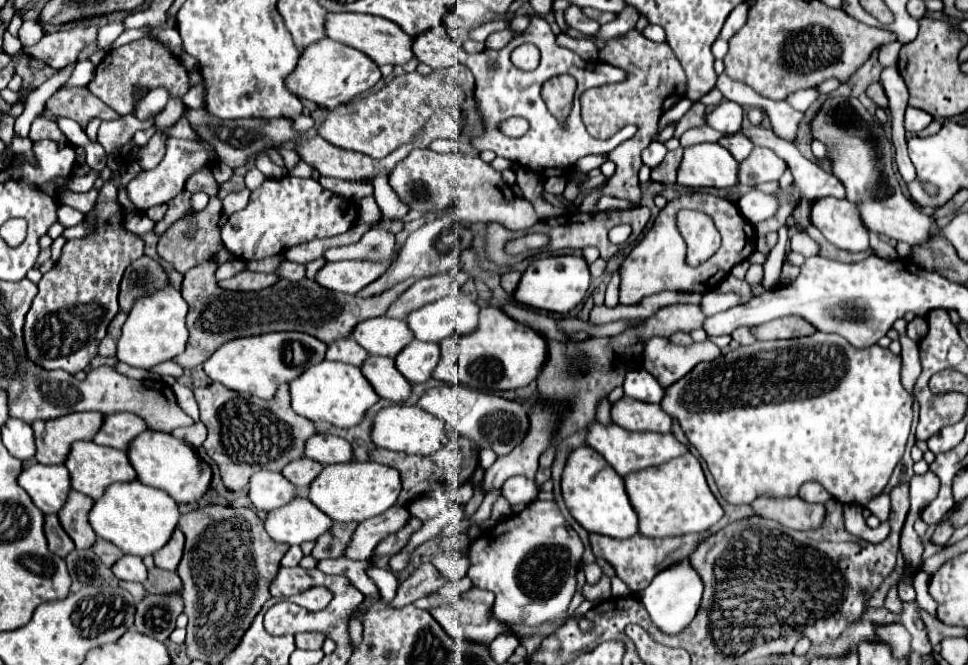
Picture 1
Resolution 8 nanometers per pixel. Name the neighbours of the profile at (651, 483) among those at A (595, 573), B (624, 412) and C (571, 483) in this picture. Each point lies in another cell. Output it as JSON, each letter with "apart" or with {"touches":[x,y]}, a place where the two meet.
{"A":"apart","B":"apart","C":{"touches":[631,504]}}

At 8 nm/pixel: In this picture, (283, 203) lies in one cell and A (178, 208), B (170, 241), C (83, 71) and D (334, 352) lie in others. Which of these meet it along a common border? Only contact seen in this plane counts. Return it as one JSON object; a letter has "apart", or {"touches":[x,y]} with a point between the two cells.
{"A":"apart","B":{"touches":[221,237]},"C":"apart","D":"apart"}

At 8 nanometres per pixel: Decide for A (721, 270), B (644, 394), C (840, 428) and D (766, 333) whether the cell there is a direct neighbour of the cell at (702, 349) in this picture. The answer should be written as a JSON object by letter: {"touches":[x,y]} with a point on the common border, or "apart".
{"A":"apart","B":{"touches":[653,377]},"C":{"touches":[691,370]},"D":"apart"}

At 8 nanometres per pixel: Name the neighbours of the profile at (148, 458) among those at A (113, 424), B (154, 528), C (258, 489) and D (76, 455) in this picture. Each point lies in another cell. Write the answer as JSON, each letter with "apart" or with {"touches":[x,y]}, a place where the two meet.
{"A":{"touches":[134,438]},"B":{"touches":[160,489]},"C":"apart","D":{"touches":[131,465]}}

